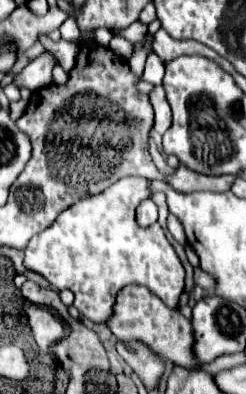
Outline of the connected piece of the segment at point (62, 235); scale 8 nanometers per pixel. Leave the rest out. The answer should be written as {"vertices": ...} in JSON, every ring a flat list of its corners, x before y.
{"vertices":[[126,177,124,181,116,181,112,189,106,189,96,197,86,197,84,201,70,205,64,213,60,213,60,217,48,229,44,229,40,239,30,241,30,245,26,247,26,259,24,259,26,267,30,271,44,275,50,281,50,285,56,287,58,291,70,289,76,297,76,309,96,323,108,323,108,319,112,317,116,293,130,283,140,283,148,287,170,309,176,309,180,295,184,291,184,267,158,223,142,229,134,219,136,207,150,197,152,197,152,191,150,191,148,179]]}

